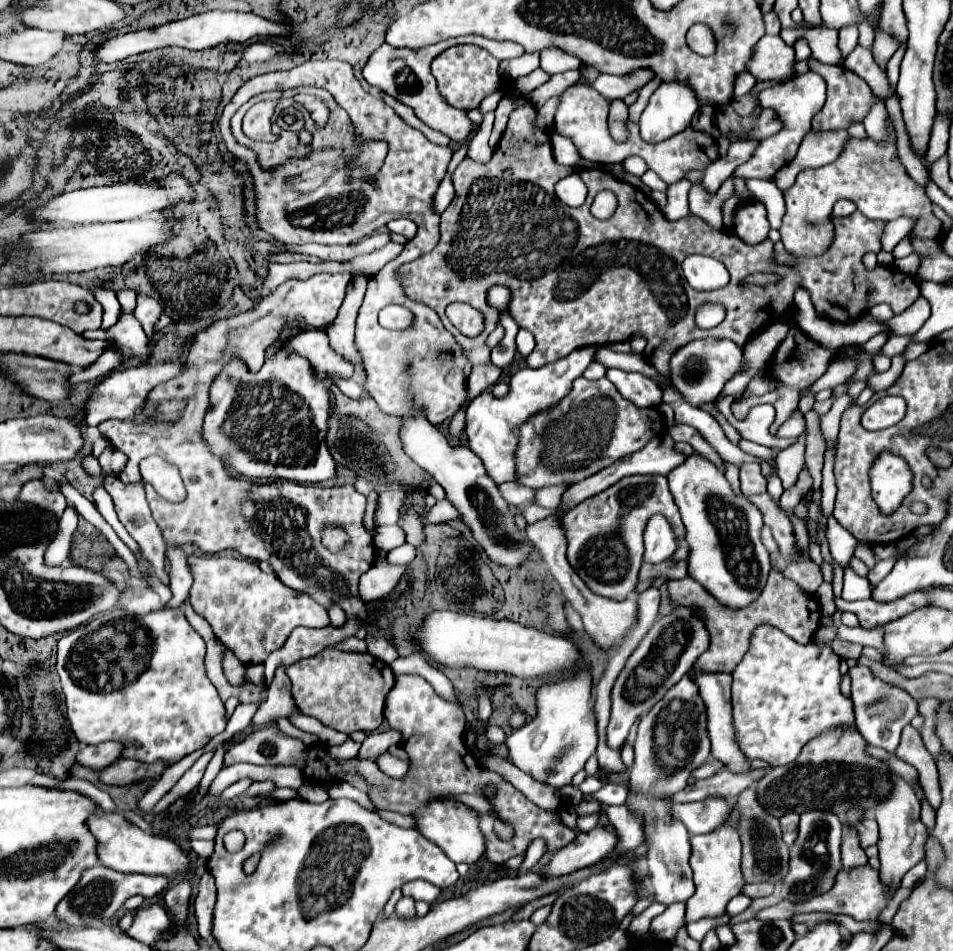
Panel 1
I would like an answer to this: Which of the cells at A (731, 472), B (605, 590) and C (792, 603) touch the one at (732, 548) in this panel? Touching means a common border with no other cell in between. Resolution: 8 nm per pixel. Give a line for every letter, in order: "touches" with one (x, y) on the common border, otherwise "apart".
A: touches (731, 485)
B: touches (677, 507)
C: touches (722, 602)

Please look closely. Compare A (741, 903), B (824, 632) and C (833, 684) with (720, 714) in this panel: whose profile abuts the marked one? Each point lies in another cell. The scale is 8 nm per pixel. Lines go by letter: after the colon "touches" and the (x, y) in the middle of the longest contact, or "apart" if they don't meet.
A: apart
B: apart
C: touches (732, 720)

